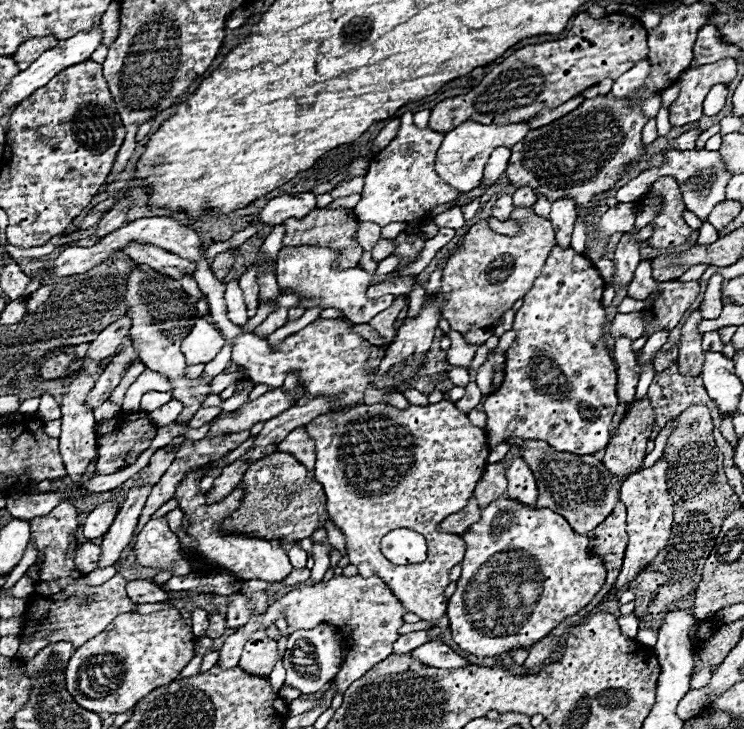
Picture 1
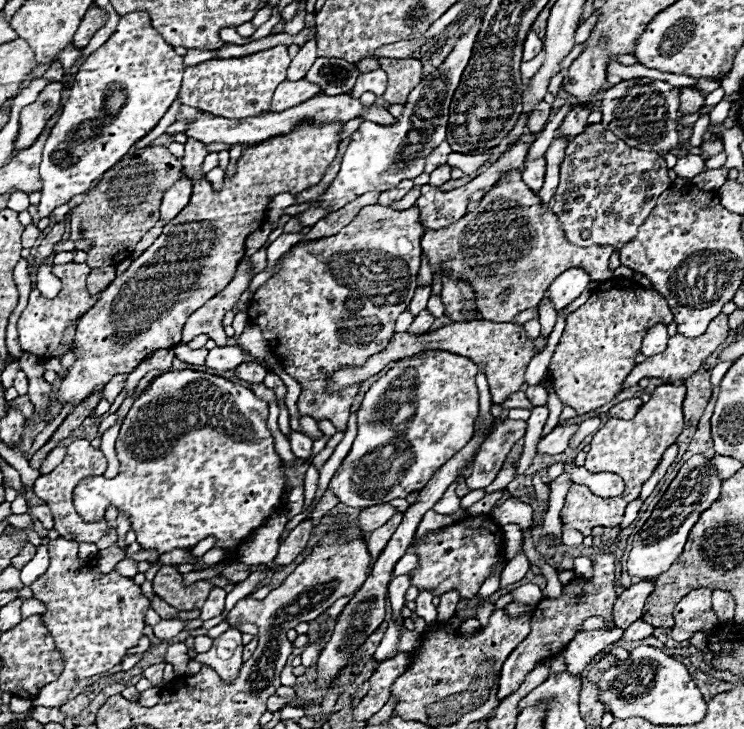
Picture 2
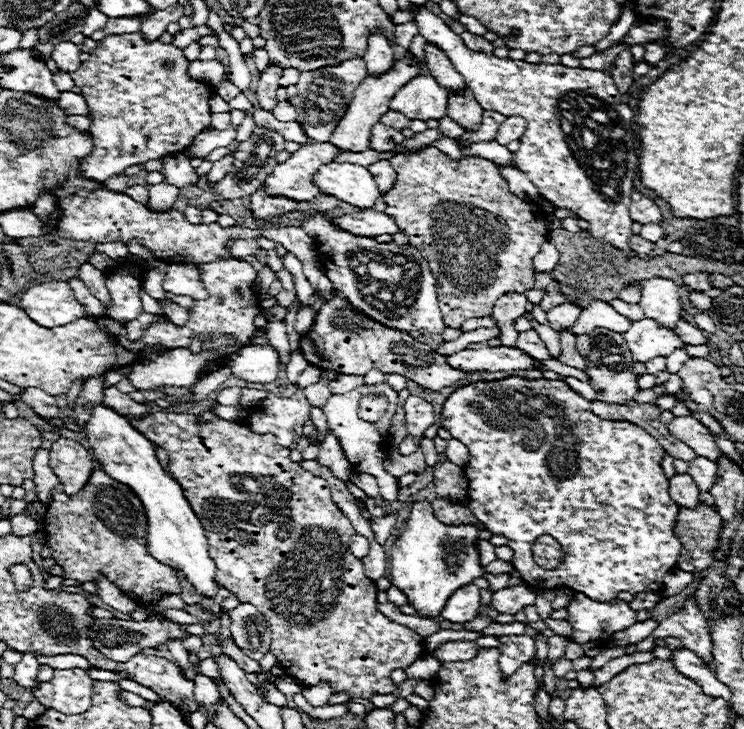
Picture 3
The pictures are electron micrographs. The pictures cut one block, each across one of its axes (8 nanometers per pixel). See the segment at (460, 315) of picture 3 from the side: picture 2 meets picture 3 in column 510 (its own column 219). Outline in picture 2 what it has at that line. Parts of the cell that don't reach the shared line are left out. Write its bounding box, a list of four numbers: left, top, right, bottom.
[56,124,342,406]

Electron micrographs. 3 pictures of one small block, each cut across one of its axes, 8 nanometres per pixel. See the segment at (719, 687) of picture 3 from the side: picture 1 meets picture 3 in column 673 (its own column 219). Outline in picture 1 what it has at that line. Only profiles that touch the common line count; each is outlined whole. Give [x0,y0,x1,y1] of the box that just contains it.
[218,576,406,694]

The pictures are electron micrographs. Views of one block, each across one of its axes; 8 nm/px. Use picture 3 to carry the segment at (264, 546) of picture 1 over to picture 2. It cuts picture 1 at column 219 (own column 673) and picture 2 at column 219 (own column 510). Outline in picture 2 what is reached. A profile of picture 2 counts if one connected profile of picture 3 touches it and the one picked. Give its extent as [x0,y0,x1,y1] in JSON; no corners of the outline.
[72,370,286,562]

